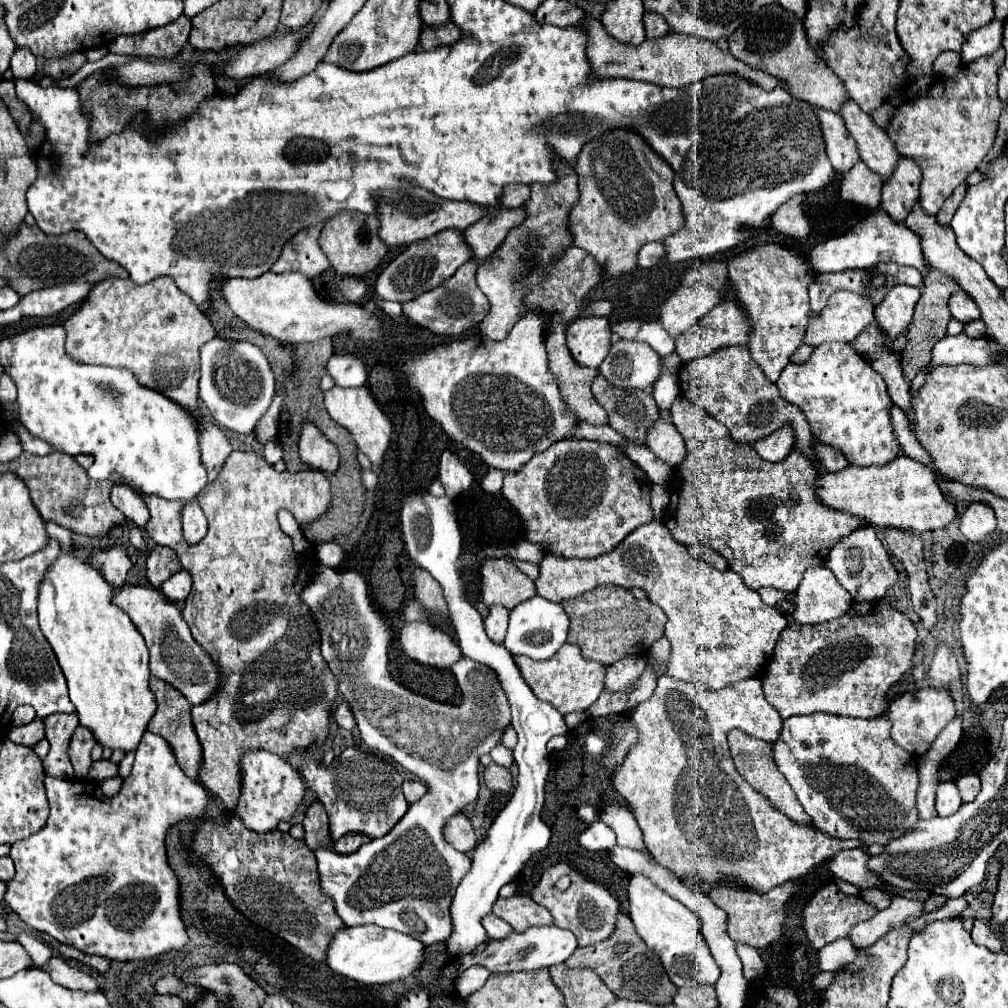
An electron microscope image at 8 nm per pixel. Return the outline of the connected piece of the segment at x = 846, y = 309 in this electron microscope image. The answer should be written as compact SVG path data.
M835 291L829 297L829 305L825 305L819 315L809 313L803 343L811 347L827 341L849 343L873 319L873 305L867 301L867 297L851 291Z

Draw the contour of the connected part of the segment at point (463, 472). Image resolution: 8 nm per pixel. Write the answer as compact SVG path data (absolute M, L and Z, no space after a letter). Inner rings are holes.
M445 449L439 463L439 479L447 489L447 497L455 497L471 487L475 481L471 469L449 449Z

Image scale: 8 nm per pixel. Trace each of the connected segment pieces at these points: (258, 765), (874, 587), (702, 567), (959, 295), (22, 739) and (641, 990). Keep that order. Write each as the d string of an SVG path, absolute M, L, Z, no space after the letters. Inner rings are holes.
M249 751L243 759L243 791L235 815L241 823L259 833L273 831L281 821L291 821L293 813L299 809L305 797L305 783L301 781L299 771L291 767L283 757L277 757L267 751Z
M861 527L859 531L853 531L853 535L849 535L847 539L841 539L841 543L831 549L831 555L827 557L825 565L835 573L837 581L851 595L853 601L881 599L897 579L897 571L893 569L889 555L883 543L877 539L873 527Z
M659 519L643 527L637 527L613 551L593 559L567 559L561 555L543 555L543 559L539 561L539 577L535 579L537 595L553 603L581 597L605 585L645 589L653 603L657 603L667 615L665 637L669 639L673 649L667 675L683 681L697 681L711 689L721 689L747 677L761 677L765 673L765 665L771 659L777 637L787 627L787 617L781 611L777 611L777 607L765 605L759 593L749 589L735 571L717 571L709 563L691 557L689 549L683 543L677 543Z
M957 289L955 295L949 297L949 309L951 309L951 315L955 319L959 319L961 323L969 323L969 321L975 321L981 317L977 303L961 289Z
M35 717L33 723L27 723L27 725L21 725L21 727L11 727L7 737L9 737L13 743L27 745L27 747L35 747L35 745L45 737L43 721L41 721L39 717Z
M625 913L617 915L615 931L611 937L607 937L605 941L601 941L597 945L577 947L575 955L571 955L571 959L565 965L567 967L589 967L589 969L593 969L603 979L603 983L617 997L623 997L623 999L665 1005L665 1003L671 1003L675 993L677 993L677 987L667 977L657 953L651 951L643 943L643 939L635 933L631 919ZM633 959L637 959L637 961L633 961Z

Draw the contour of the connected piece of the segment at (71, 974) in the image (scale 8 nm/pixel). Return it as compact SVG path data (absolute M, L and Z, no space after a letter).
M53 957L45 967L43 967L51 979L67 989L79 989L79 991L101 991L99 983L85 971L69 967L63 957Z

